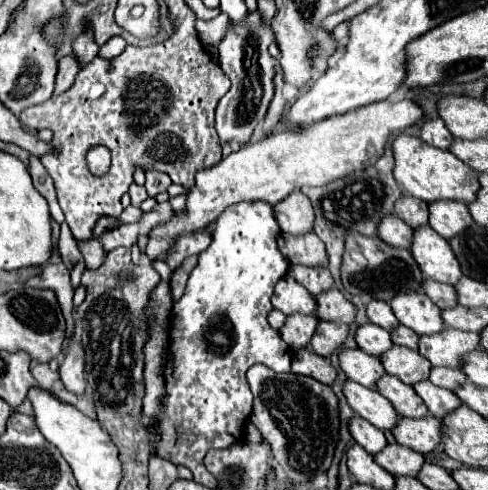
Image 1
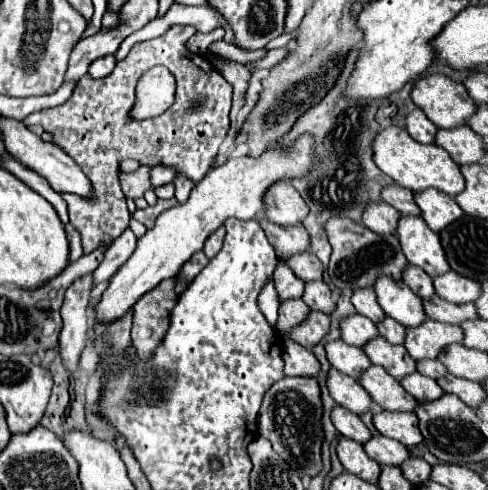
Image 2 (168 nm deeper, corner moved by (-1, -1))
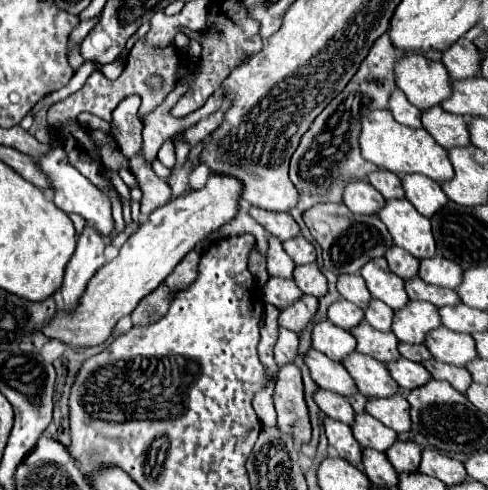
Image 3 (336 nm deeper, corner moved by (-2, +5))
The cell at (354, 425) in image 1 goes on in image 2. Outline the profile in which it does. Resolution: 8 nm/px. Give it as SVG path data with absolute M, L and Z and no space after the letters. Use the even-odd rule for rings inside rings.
M334 407L334 411L332 411L332 423L334 423L334 427L344 435L344 437L348 437L348 439L354 439L354 441L358 441L358 443L368 443L370 441L370 431L368 431L368 427L362 423L362 419L358 417L358 415L354 415L354 413L350 413L348 409L344 409L344 407Z

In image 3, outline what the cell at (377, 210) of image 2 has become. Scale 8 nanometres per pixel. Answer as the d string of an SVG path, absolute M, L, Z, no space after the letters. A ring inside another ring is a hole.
M349 181L343 189L343 203L351 213L377 213L385 203L383 195L367 181Z

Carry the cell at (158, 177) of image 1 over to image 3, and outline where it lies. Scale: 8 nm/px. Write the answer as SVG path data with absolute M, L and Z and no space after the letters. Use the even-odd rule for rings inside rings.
M167 139L163 145L161 145L161 149L159 149L159 161L165 165L165 167L173 167L175 165L175 147L173 147L173 143Z

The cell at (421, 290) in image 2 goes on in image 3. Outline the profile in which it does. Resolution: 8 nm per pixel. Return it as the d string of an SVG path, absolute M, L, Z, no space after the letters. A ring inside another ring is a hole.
M393 245L391 249L385 251L385 259L389 263L389 269L399 275L401 279L409 279L409 277L415 277L417 275L417 265L419 265L419 259L415 259L411 253L407 253L405 249Z

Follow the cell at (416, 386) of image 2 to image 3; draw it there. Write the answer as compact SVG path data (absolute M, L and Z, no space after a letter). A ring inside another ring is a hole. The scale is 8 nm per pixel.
M403 357L385 363L385 367L387 367L389 375L397 381L397 385L405 391L415 389L429 379L429 371L421 363L415 363L415 361L403 359Z

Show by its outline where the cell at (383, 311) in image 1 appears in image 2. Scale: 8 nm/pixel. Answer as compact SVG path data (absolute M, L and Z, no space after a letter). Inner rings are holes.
M364 289L364 291L354 291L352 295L352 305L356 307L356 311L360 315L366 315L368 319L372 319L374 323L380 323L386 313L382 311L382 307L376 301L376 293L372 289Z

